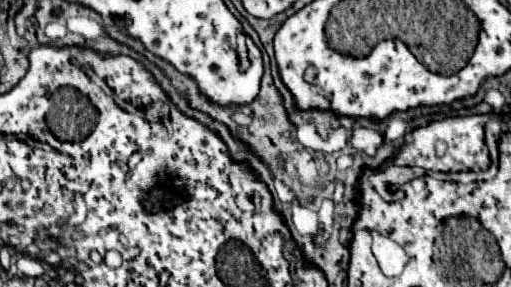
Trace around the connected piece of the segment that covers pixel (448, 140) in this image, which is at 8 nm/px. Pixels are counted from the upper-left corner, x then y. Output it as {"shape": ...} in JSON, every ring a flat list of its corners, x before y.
{"shape":[[469,115,469,117,447,117,443,121,431,121,425,127,417,127,409,133,407,141,397,149,397,155,391,159,393,163,398,165,419,165,423,169,429,171,477,171,477,169,487,169,489,167,489,153,487,153,487,145,485,145,485,137,483,137,483,129,485,129,485,121,489,119,489,115]]}

